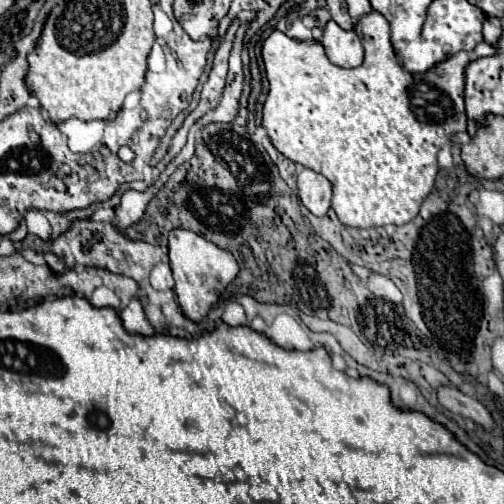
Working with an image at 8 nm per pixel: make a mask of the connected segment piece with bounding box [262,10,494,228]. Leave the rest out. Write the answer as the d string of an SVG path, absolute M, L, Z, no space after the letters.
M378 12L362 16L356 24L362 38L366 58L357 68L340 68L330 62L320 40L294 40L274 30L262 42L262 60L270 92L262 108L262 126L272 138L274 148L288 160L298 162L314 172L322 172L334 188L332 208L344 226L370 228L384 224L406 224L418 216L422 200L434 188L438 174L438 150L454 132L466 130L464 112L464 68L474 58L494 54L494 46L480 42L472 52L458 52L426 74L410 74L402 70L388 40L390 26Z

